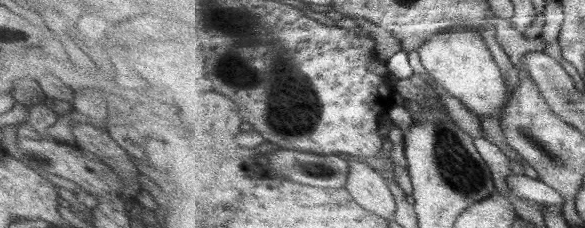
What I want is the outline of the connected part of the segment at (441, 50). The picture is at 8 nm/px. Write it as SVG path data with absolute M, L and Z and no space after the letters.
M455 25L430 38L418 52L422 64L432 77L479 118L502 118L506 114L512 95L507 99L507 84L501 68L495 63L493 52L481 31L471 25Z

